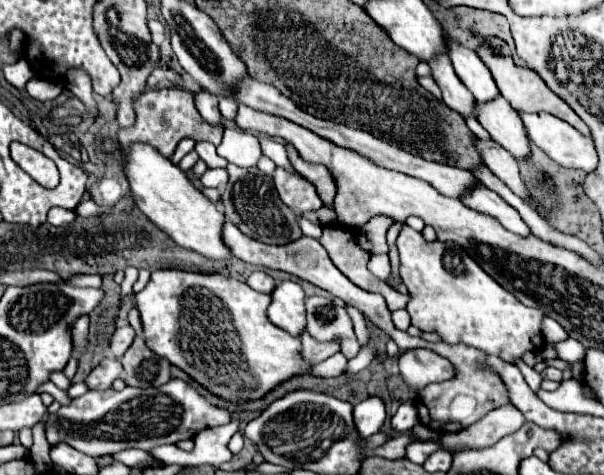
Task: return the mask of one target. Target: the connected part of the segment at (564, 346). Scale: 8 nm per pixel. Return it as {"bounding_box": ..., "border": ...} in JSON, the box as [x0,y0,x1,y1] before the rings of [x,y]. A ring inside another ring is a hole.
{"bounding_box":[545,337,585,363],"border":[[[571,337],[563,339],[563,341],[557,341],[557,343],[545,341],[545,347],[555,349],[557,359],[563,359],[563,361],[569,361],[569,363],[577,363],[585,355],[585,347],[577,339],[571,339]]]}

